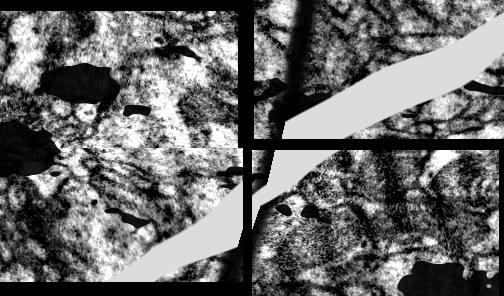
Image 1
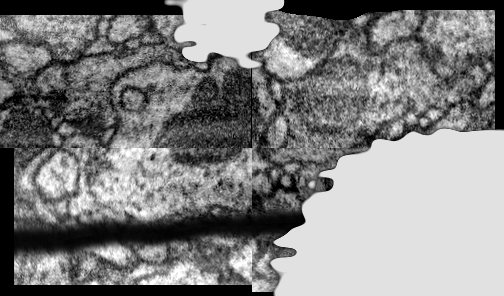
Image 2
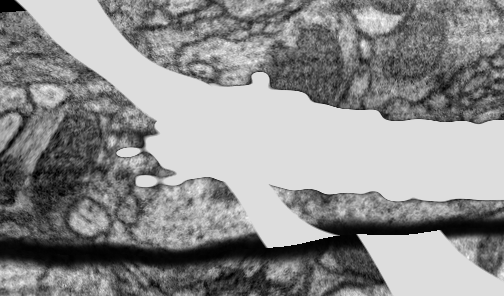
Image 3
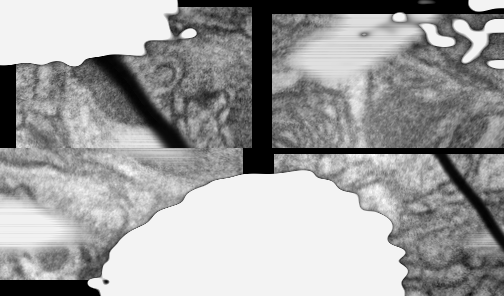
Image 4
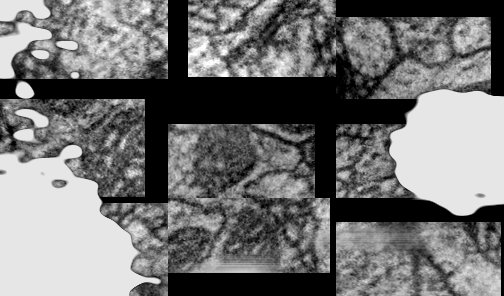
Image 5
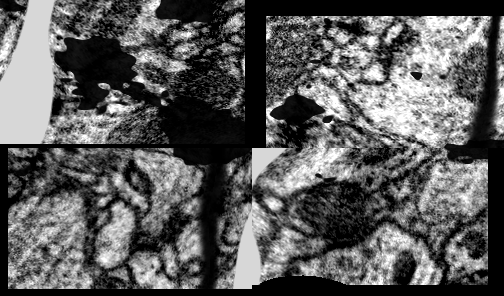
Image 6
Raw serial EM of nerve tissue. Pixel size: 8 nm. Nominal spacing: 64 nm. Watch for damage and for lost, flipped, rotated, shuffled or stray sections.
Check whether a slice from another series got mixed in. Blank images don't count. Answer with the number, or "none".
5

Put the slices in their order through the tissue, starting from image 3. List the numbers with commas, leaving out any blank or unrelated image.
3, 2, 4, 6, 1

